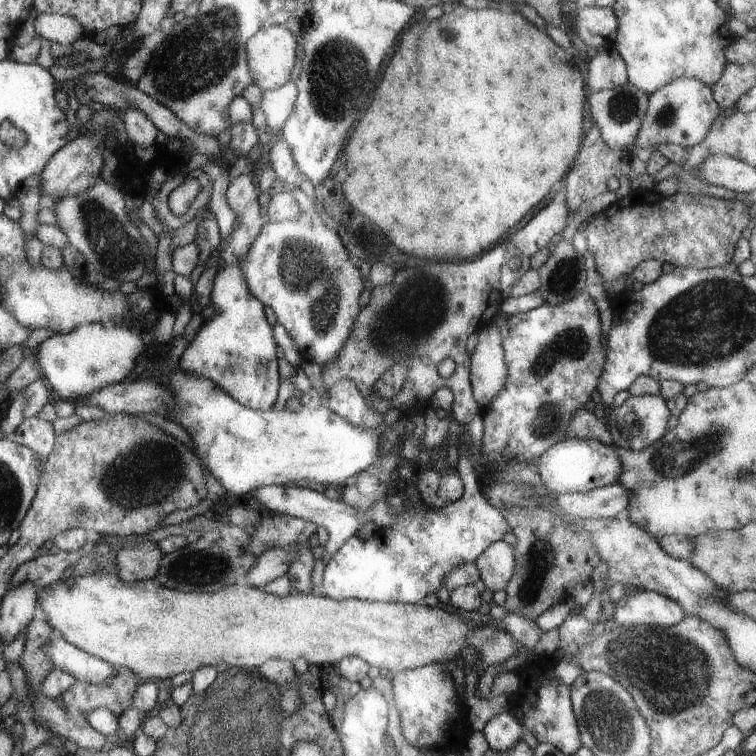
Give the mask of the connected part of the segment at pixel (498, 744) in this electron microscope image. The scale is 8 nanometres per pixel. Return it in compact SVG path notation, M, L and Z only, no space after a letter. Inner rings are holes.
M501 712L493 714L485 726L482 736L491 751L505 751L514 743L523 740L523 727L518 723L513 713Z

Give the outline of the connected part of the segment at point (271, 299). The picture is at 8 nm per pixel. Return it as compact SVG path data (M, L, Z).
M290 188L290 194L299 202L301 215L291 221L269 221L239 262L251 295L273 311L277 323L284 327L301 354L308 354L322 367L339 357L341 348L351 336L353 326L363 310L359 298L365 290L365 282L361 270L351 264L350 252L342 242L337 227L323 214L323 206L319 208L319 202L309 198L299 188Z

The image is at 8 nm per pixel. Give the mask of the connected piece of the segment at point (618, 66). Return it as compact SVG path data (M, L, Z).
M615 47L594 50L587 64L585 84L593 93L602 89L611 89L626 82L626 69Z

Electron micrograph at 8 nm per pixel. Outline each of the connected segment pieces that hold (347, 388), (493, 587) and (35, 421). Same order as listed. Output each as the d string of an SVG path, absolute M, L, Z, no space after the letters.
M343 380L330 389L329 408L354 426L375 429L382 421L383 414L370 408L369 400L351 380Z
M502 540L493 542L475 558L474 566L485 589L491 593L504 591L514 570L512 546Z
M39 416L27 417L21 427L8 440L33 450L37 456L49 456L56 444L57 431L53 422Z

